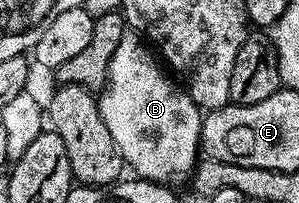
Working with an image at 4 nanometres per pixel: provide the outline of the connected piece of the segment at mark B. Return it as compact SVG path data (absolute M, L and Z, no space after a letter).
M125 33L121 37L113 52L113 61L109 61L107 86L98 100L101 117L109 133L113 133L124 164L130 170L132 167L138 178L179 185L175 183L183 178L184 182L194 172L201 158L199 138L204 112L164 70L152 48L138 34Z

